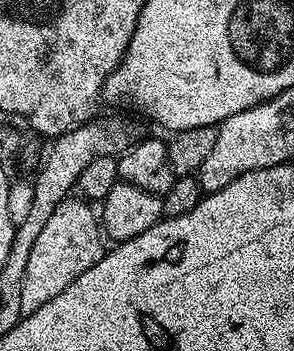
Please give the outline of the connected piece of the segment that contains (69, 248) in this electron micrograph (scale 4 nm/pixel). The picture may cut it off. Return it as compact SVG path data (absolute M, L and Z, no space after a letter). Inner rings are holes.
M67 197L52 209L52 217L44 224L32 254L28 257L28 269L24 269L24 285L20 289L20 309L23 315L36 313L40 305L52 301L52 297L64 293L80 273L88 273L92 265L101 261L104 254L104 232L100 215L89 202L81 197Z

